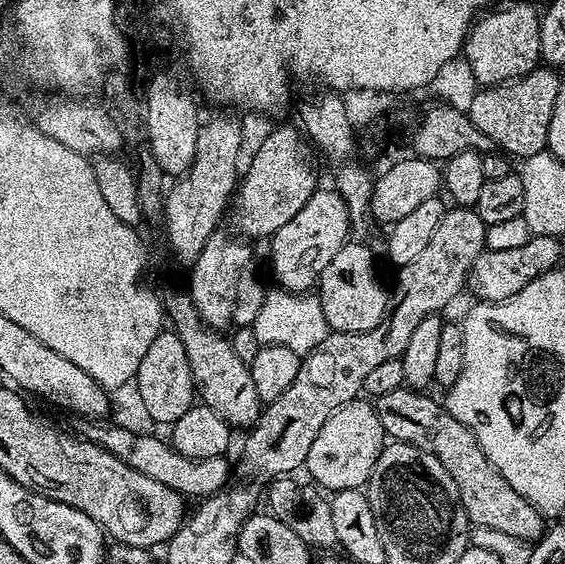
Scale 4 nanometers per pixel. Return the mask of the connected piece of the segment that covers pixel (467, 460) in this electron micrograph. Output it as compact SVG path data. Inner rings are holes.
M400 388L378 395L374 399L373 405L381 420L383 433L388 439L396 442L408 442L417 448L427 450L433 456L437 456L437 460L441 460L441 464L445 464L445 472L449 472L453 476L453 484L457 484L461 504L465 508L468 523L472 527L479 526L505 532L506 535L516 537L517 540L528 544L534 544L543 537L545 516L537 507L529 504L529 500L521 497L513 488L513 484L509 484L509 480L505 480L505 476L501 476L501 472L497 472L497 468L485 456L481 444L477 444L477 436L473 436L473 432L469 428L465 428L465 424L461 424L461 420L454 418L442 401L434 402L427 392L420 392L415 388Z

